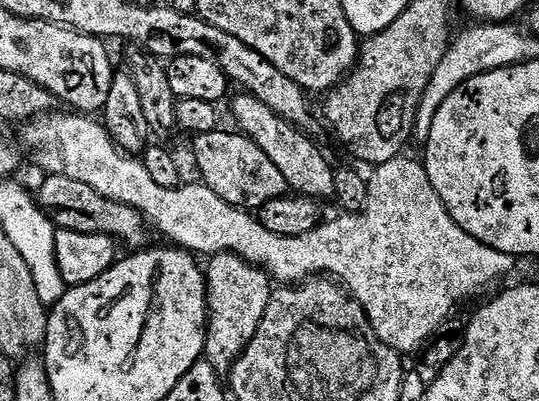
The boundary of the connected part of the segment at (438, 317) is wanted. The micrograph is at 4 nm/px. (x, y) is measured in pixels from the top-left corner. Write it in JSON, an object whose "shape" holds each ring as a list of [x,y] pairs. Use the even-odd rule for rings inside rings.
{"shape":[[[53,112],[33,118],[23,127],[24,142],[32,149],[32,158],[44,169],[45,175],[70,176],[81,184],[90,184],[94,192],[122,204],[130,204],[149,223],[152,222],[165,234],[169,243],[183,248],[193,255],[237,254],[247,262],[253,262],[280,284],[299,284],[309,281],[310,276],[331,276],[339,280],[352,299],[366,312],[378,340],[402,356],[415,355],[439,326],[451,319],[456,309],[467,298],[483,292],[515,268],[517,259],[503,254],[470,236],[446,212],[423,161],[416,162],[409,156],[386,160],[386,164],[375,167],[368,178],[366,208],[358,214],[341,213],[341,218],[325,221],[317,230],[302,236],[274,236],[262,228],[259,217],[247,210],[226,204],[222,196],[214,196],[203,184],[174,188],[162,188],[151,180],[150,174],[139,157],[125,154],[112,142],[108,129],[95,117],[80,112]]]}

